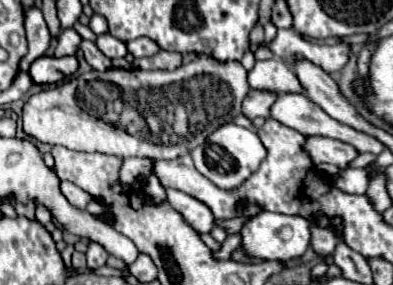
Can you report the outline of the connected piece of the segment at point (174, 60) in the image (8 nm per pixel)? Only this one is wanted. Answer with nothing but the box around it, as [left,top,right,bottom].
[135,50,183,70]

